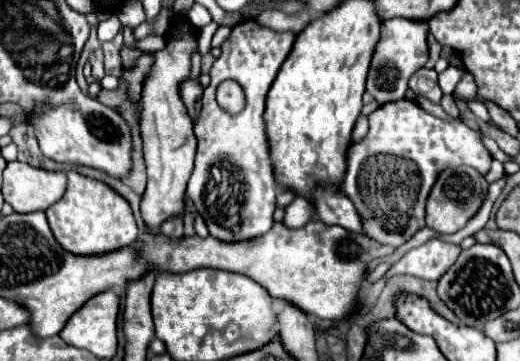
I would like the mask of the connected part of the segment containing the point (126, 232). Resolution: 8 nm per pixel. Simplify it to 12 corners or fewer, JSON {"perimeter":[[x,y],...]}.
{"perimeter":[[69,172],[45,212],[75,256],[129,248],[139,228],[129,204]]}

